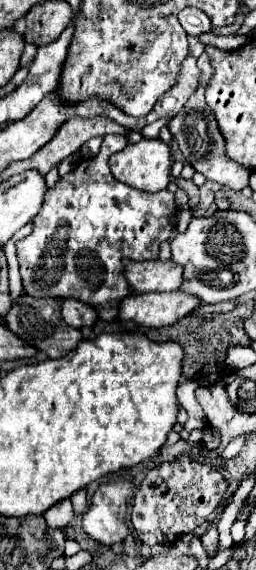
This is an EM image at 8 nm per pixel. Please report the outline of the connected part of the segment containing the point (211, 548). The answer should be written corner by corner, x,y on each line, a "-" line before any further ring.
220,517
208,525
208,531
206,531
204,537
202,537
202,545
204,545
204,549
206,549
208,553
216,553
216,551
218,551
218,531
216,531
218,521
220,521

